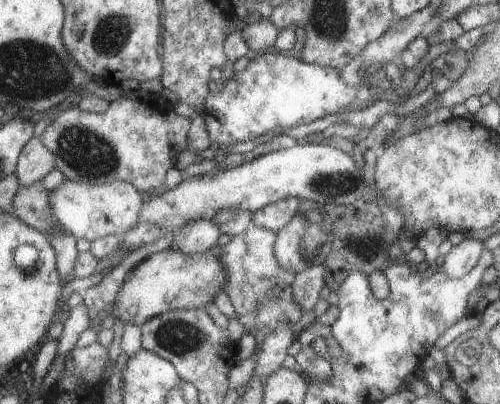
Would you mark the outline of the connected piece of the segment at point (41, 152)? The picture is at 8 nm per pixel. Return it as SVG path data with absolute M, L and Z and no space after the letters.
M42 135L35 136L23 148L16 165L20 187L31 187L45 179L57 165L55 153L43 143Z

